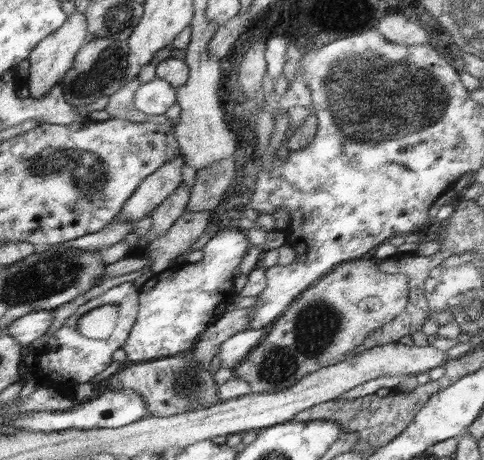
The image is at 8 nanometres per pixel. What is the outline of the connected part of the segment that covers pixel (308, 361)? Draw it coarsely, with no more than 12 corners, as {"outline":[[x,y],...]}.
{"outline":[[350,260],[232,371],[280,392],[403,314],[406,275]]}

